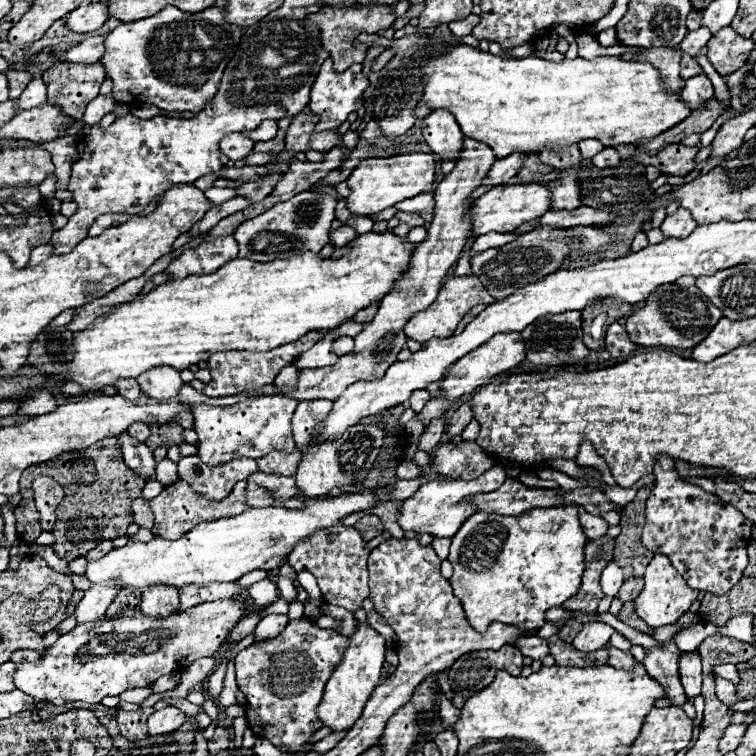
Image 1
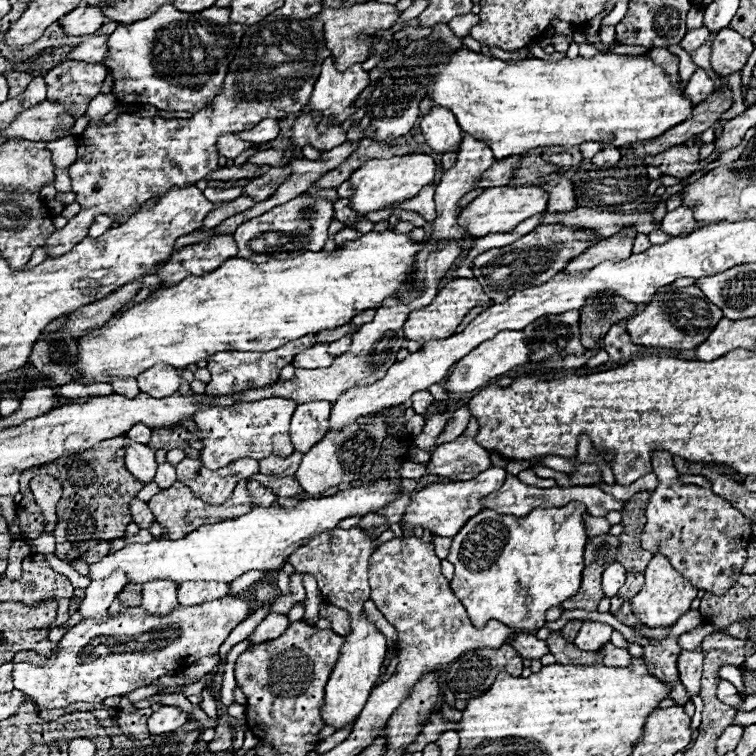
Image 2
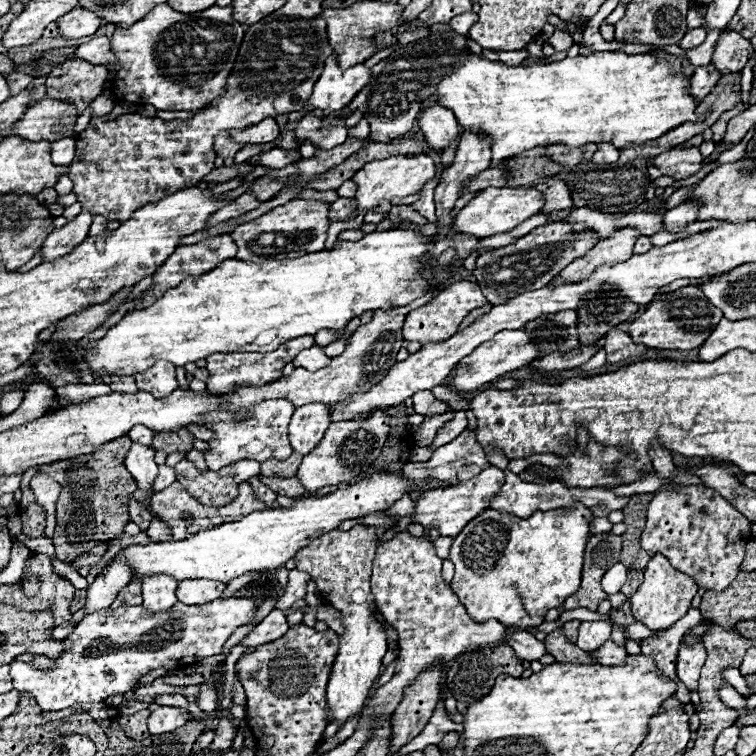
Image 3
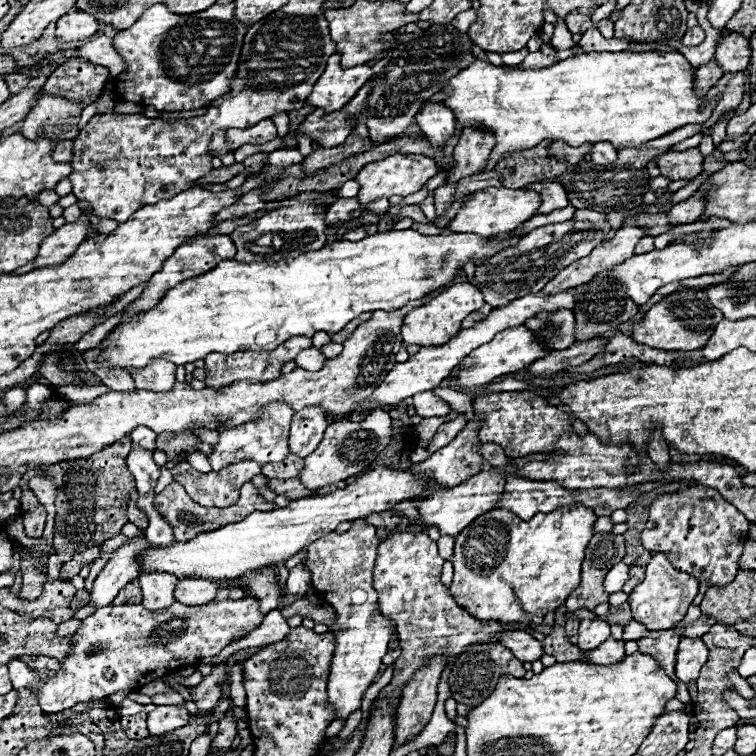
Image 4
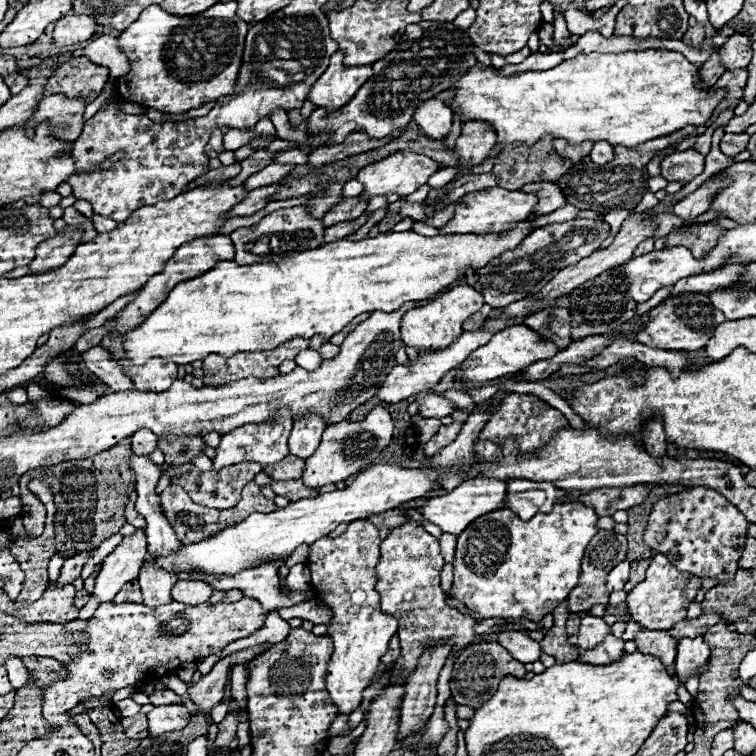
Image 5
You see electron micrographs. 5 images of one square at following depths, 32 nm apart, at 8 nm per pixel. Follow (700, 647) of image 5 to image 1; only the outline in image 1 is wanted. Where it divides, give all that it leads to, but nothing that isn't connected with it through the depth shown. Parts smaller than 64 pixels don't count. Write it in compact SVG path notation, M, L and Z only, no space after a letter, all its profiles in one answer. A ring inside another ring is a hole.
M684 652L678 660L678 668L680 668L680 680L686 690L686 696L692 702L694 696L700 696L700 686L702 686L702 656L700 656L700 652Z

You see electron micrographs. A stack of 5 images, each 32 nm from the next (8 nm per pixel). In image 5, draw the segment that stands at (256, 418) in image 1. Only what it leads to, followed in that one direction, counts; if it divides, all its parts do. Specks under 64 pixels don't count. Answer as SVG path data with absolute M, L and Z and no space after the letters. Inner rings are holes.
M282 408L280 418L272 424L246 424L246 426L240 426L240 428L224 434L220 446L216 448L214 468L224 468L226 464L238 464L238 460L258 460L258 464L262 464L262 466L282 460L284 456L288 456L290 428L292 428L290 410Z

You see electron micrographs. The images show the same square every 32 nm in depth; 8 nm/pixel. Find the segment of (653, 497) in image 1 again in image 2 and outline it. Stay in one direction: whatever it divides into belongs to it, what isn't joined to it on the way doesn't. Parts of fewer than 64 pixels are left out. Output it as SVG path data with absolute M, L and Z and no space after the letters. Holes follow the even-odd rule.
M654 452L652 464L660 486L652 492L646 508L648 522L642 532L642 548L652 554L664 554L698 590L714 594L726 592L726 588L732 588L738 580L746 562L746 544L752 540L752 522L712 490L680 484L670 452Z

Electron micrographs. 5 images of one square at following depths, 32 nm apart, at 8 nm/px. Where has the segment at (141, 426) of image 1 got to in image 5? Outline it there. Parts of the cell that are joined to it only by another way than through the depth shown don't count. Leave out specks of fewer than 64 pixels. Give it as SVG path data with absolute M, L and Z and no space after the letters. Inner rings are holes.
M142 428L132 436L132 452L150 454L156 448L156 442L158 442L158 436L154 436L150 430Z

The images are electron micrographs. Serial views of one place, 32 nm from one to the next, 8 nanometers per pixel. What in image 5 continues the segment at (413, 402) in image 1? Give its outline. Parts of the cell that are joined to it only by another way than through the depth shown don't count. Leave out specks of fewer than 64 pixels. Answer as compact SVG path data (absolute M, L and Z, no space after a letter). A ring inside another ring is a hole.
M428 392L418 394L416 400L420 402L420 414L424 418L430 418L430 416L432 418L444 418L444 416L450 416L456 410L456 406L450 400L442 398L442 396L428 394Z

